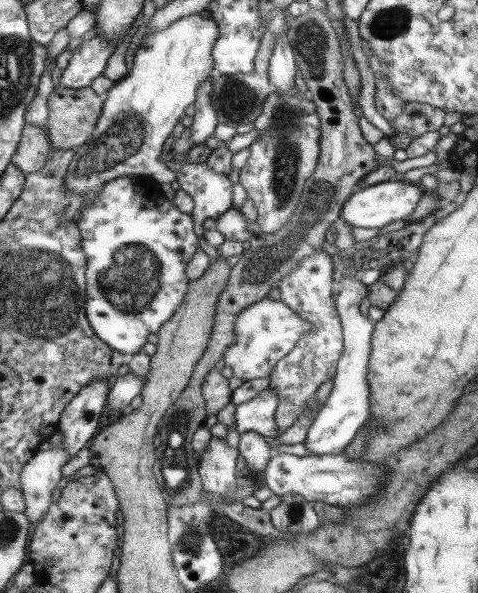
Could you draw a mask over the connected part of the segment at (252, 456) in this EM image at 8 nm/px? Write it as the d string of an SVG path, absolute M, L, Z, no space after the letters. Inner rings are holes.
M248 431L240 434L240 444L237 449L240 449L240 456L250 465L250 471L245 475L249 479L257 481L261 479L265 466L274 455L274 449L270 449L267 439L260 433Z

